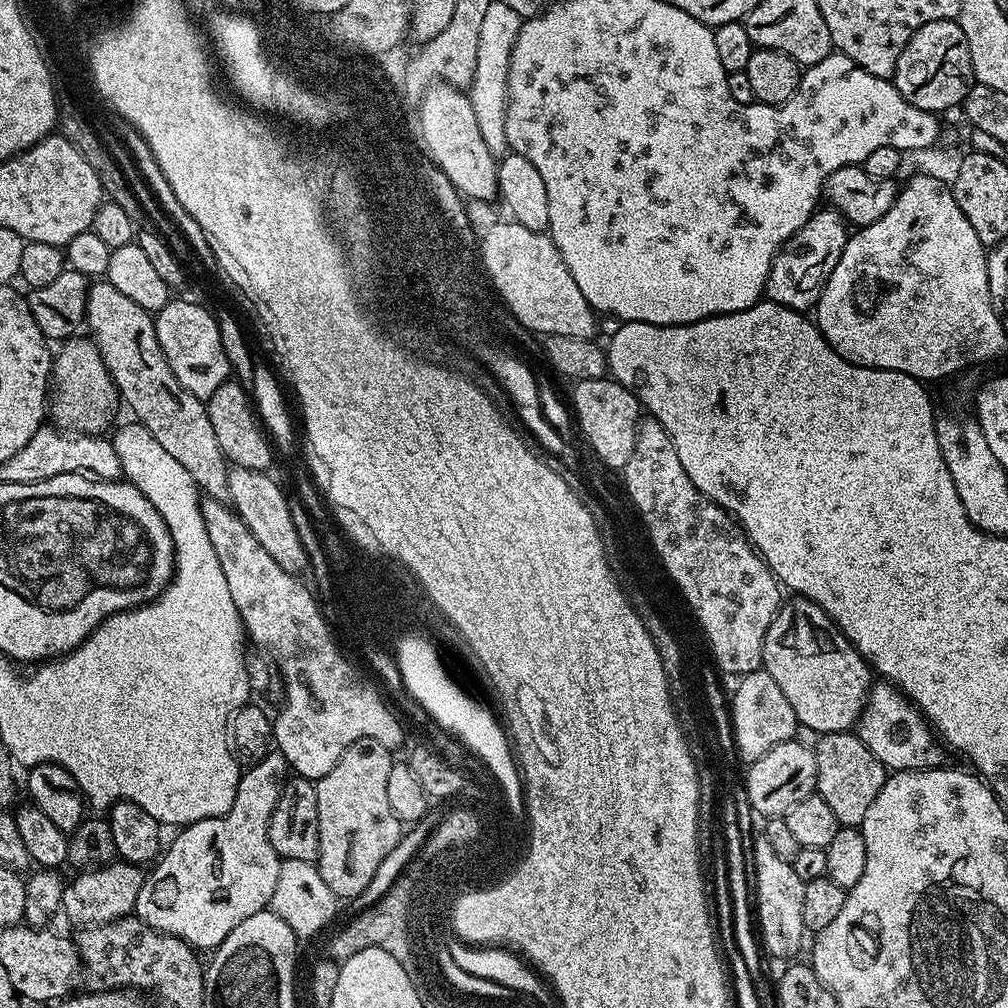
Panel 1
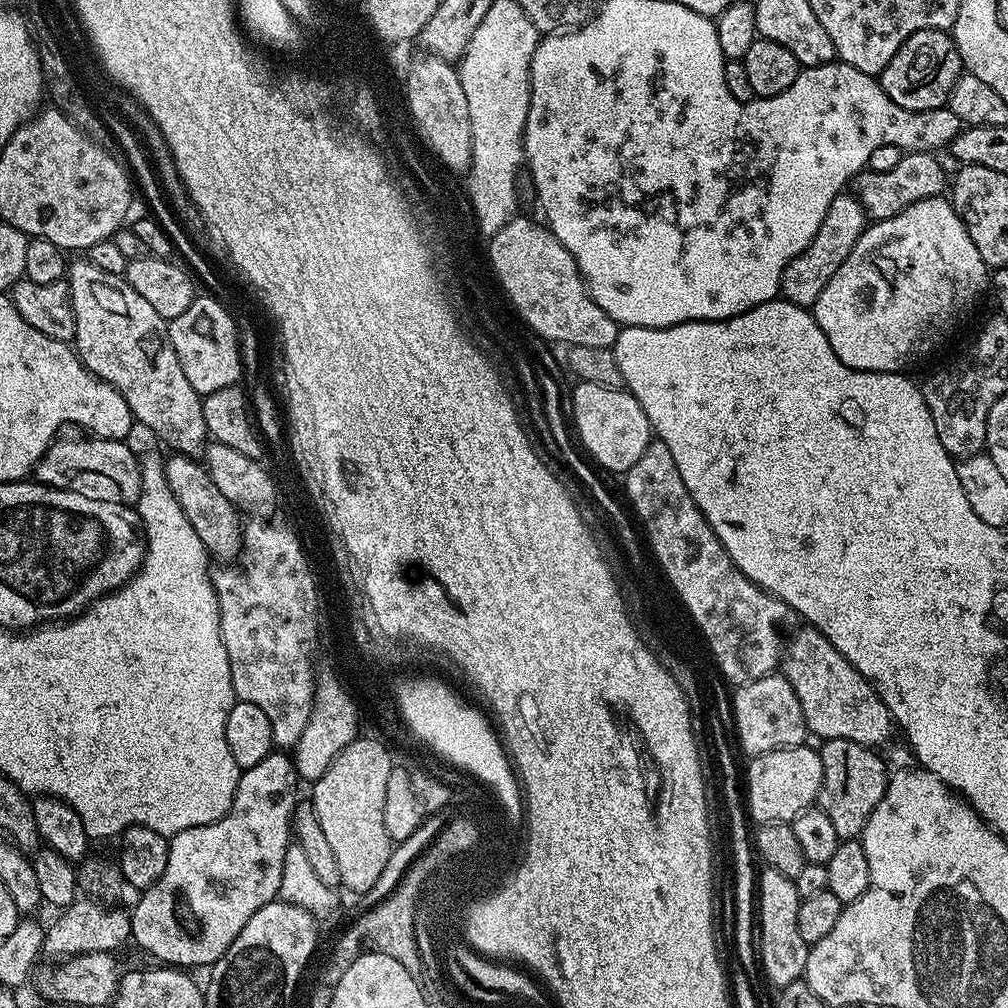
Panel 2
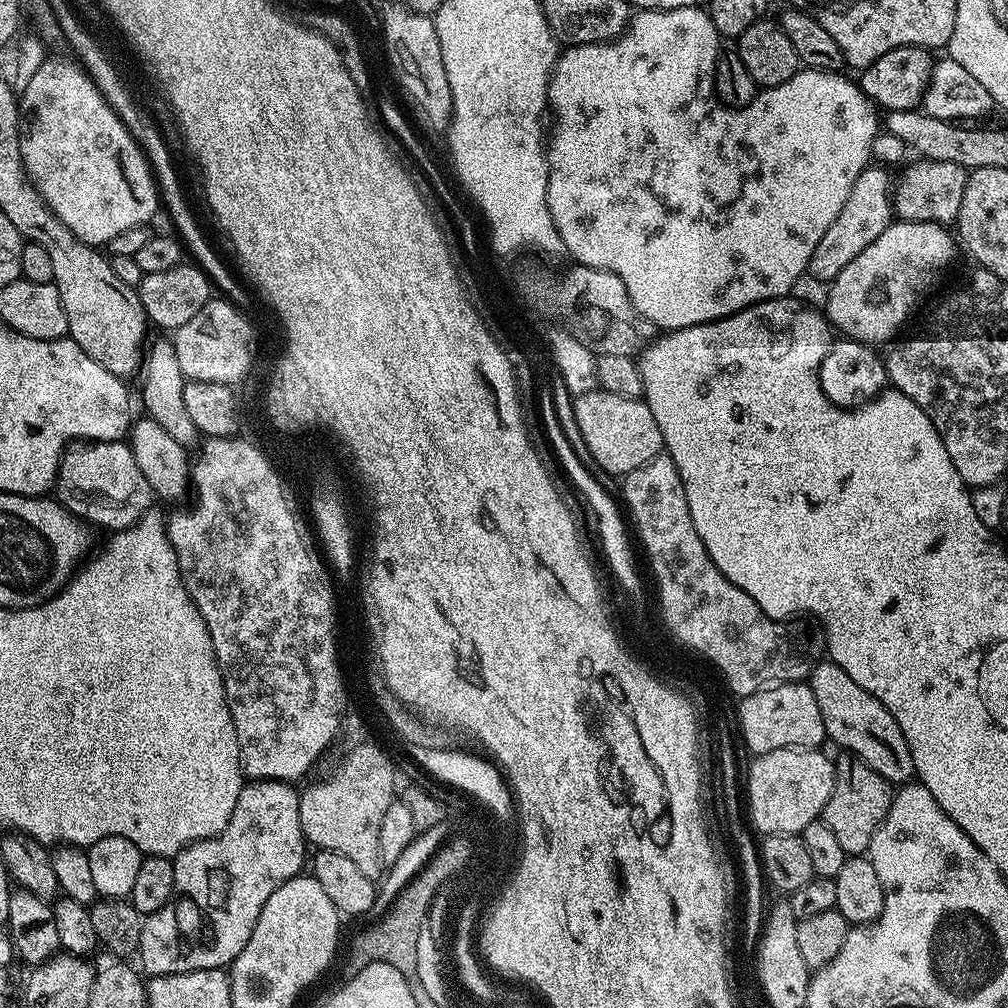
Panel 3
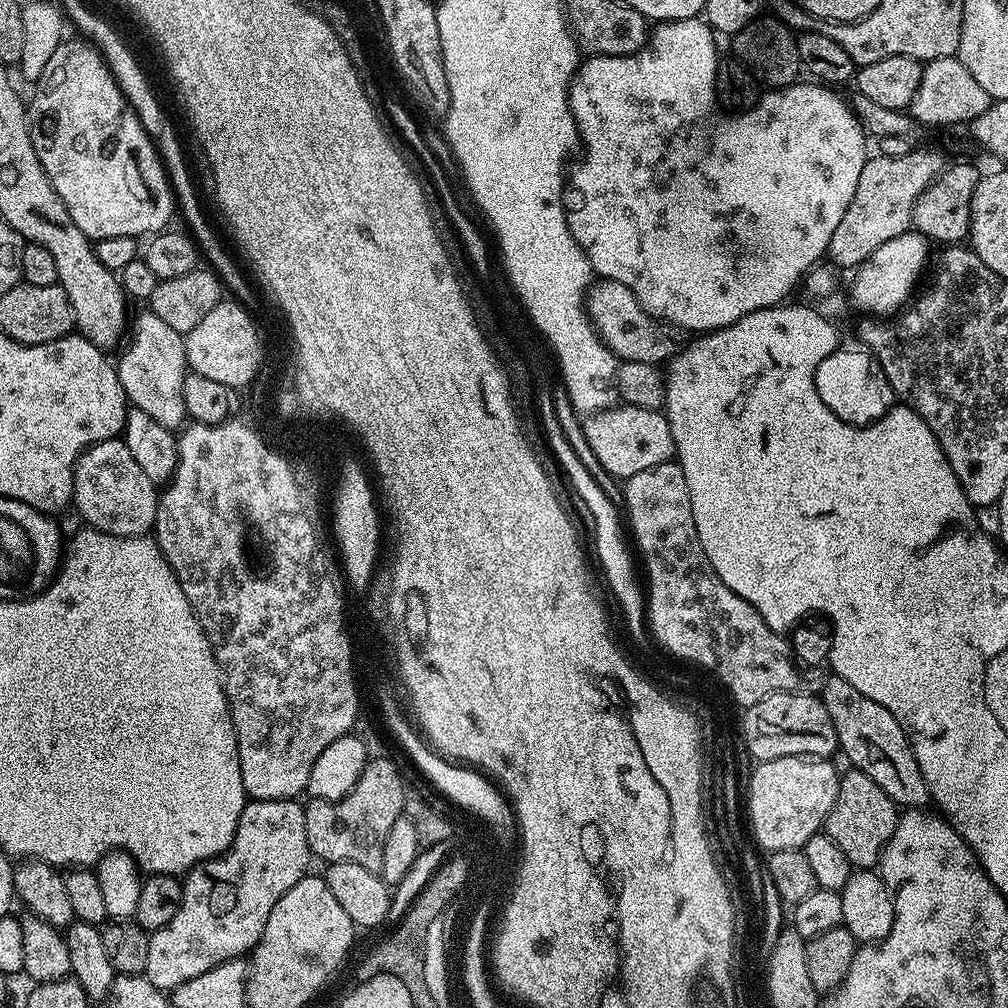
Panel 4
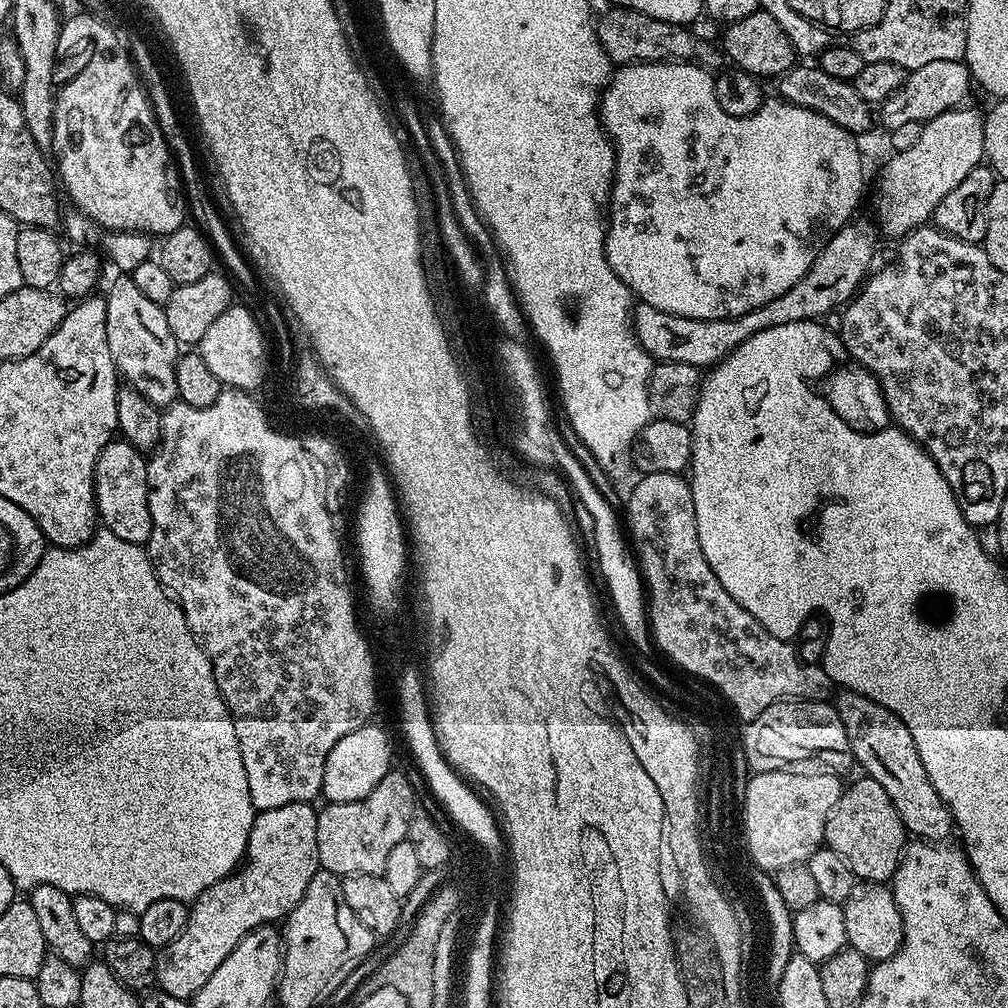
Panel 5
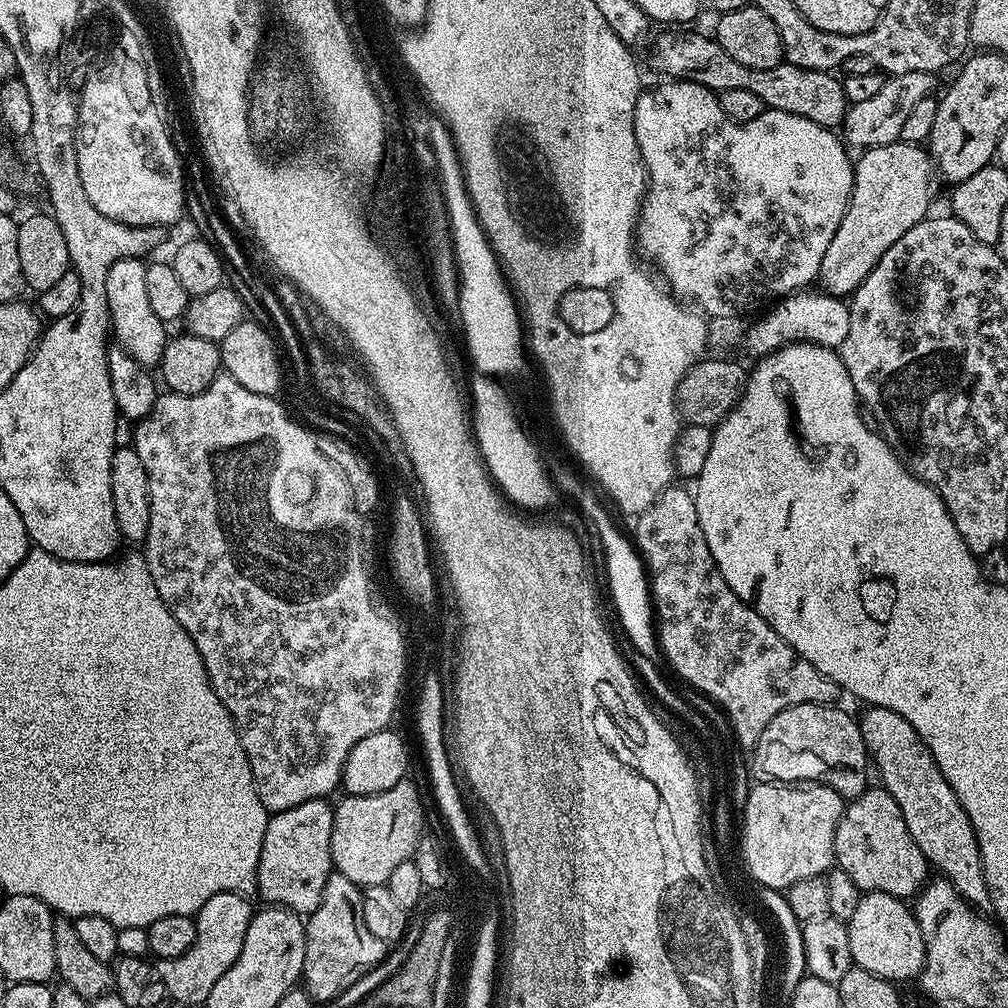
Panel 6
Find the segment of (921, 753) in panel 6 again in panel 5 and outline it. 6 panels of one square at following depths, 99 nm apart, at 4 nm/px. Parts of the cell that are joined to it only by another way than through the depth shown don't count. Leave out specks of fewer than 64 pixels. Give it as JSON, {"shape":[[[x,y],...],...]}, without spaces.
{"shape":[[[844,690],[839,694],[840,697],[835,697],[834,707],[838,718],[842,718],[842,726],[846,726],[853,761],[861,764],[863,771],[890,794],[894,810],[898,810],[905,829],[913,837],[924,842],[947,841],[947,836],[954,832],[952,815],[942,798],[938,798],[938,790],[934,790],[930,778],[926,778],[926,766],[922,766],[922,758],[918,758],[918,746],[910,730],[906,730],[902,721],[886,710],[886,706],[857,692]]]}

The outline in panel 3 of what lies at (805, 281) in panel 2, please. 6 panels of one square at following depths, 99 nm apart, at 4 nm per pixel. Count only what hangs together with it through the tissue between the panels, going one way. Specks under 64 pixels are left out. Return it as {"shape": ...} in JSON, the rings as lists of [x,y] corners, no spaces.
{"shape":[[[869,166],[862,170],[862,174],[858,174],[850,190],[850,198],[846,198],[846,206],[842,206],[842,214],[834,218],[830,230],[826,230],[822,242],[818,242],[810,258],[807,271],[809,277],[831,282],[844,267],[854,262],[854,258],[858,258],[858,254],[862,254],[862,250],[866,250],[866,246],[870,246],[870,242],[874,242],[874,238],[878,238],[878,234],[882,234],[882,230],[893,223],[890,180],[888,184],[888,176],[884,172],[887,171],[883,167]]]}

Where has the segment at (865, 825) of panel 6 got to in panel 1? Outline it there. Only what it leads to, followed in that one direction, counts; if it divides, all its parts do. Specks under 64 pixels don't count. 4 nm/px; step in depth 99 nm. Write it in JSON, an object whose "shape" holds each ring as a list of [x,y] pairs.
{"shape":[[[855,731],[825,732],[814,744],[816,753],[816,792],[834,810],[841,826],[863,825],[870,802],[878,798],[886,779],[886,769]]]}

